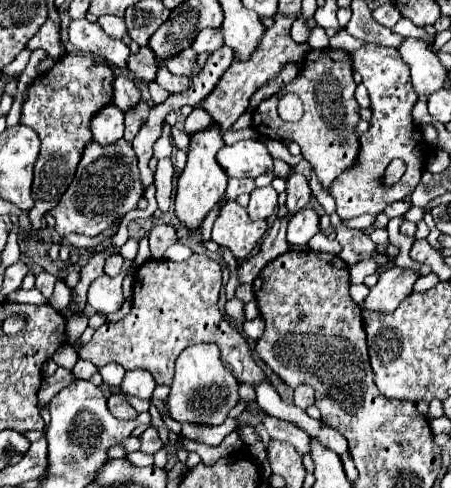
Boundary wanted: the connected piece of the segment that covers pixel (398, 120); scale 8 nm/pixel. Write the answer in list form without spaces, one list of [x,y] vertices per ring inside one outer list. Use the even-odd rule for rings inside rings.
[[[365,42],[359,50],[351,52],[351,60],[353,60],[353,70],[357,70],[363,76],[373,116],[369,120],[369,130],[359,136],[359,154],[355,164],[343,174],[339,174],[329,188],[329,194],[335,198],[337,204],[335,212],[343,220],[351,220],[361,214],[381,214],[383,208],[389,206],[391,202],[409,196],[419,184],[421,174],[425,170],[425,162],[429,158],[429,146],[425,144],[421,130],[415,126],[411,118],[411,110],[418,100],[418,95],[411,86],[409,68],[401,60],[401,54],[395,48],[385,48],[379,44]],[[395,158],[405,160],[407,172],[397,184],[385,186],[383,184],[385,168]]]

